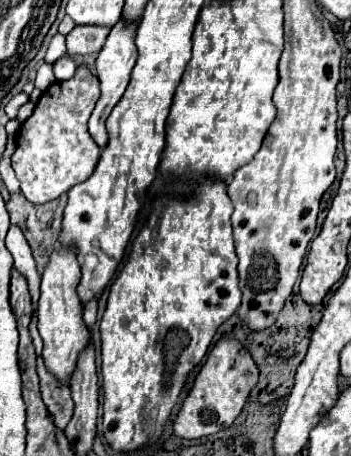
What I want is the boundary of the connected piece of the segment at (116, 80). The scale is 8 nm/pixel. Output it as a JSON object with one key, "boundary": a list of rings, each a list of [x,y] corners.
{"boundary":[[[119,20],[113,28],[111,28],[111,34],[103,46],[103,50],[99,52],[97,56],[97,76],[99,76],[99,82],[101,82],[101,98],[97,100],[95,104],[95,110],[89,118],[89,134],[93,136],[93,140],[99,144],[99,148],[105,148],[107,146],[107,128],[105,128],[105,120],[109,118],[111,110],[115,108],[115,104],[121,100],[127,84],[129,84],[129,76],[131,76],[131,70],[135,66],[135,60],[137,60],[137,46],[135,46],[135,28],[137,28],[137,22],[131,22],[127,24],[125,20]]]}

